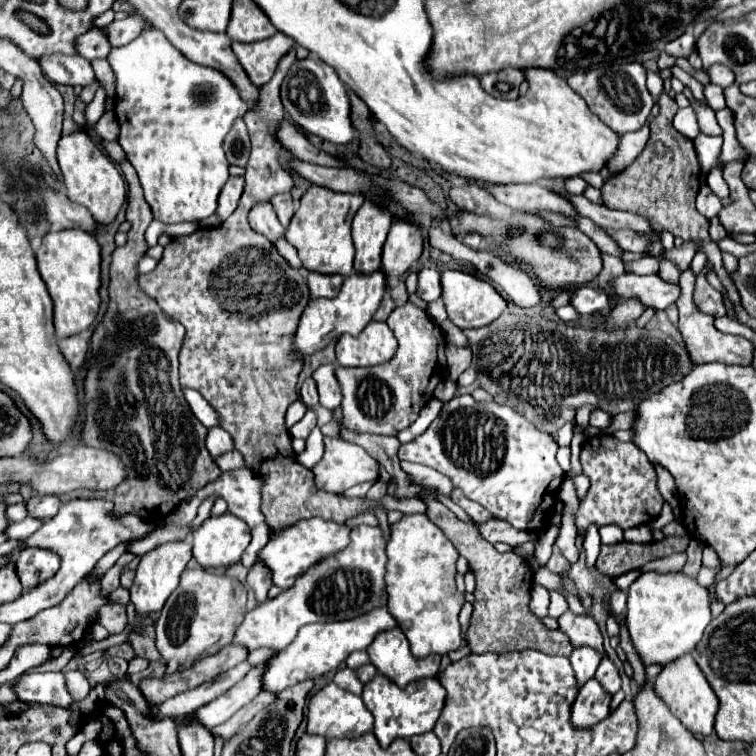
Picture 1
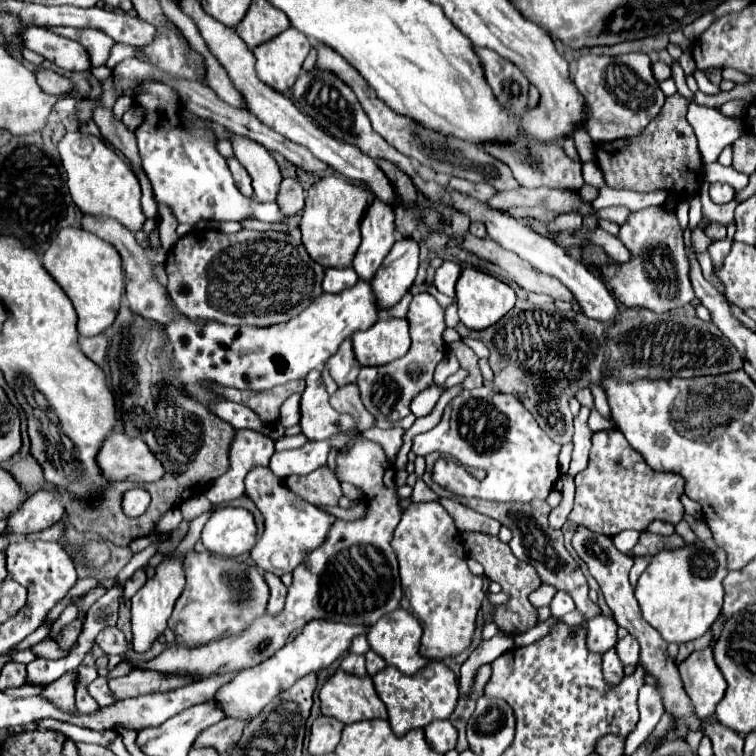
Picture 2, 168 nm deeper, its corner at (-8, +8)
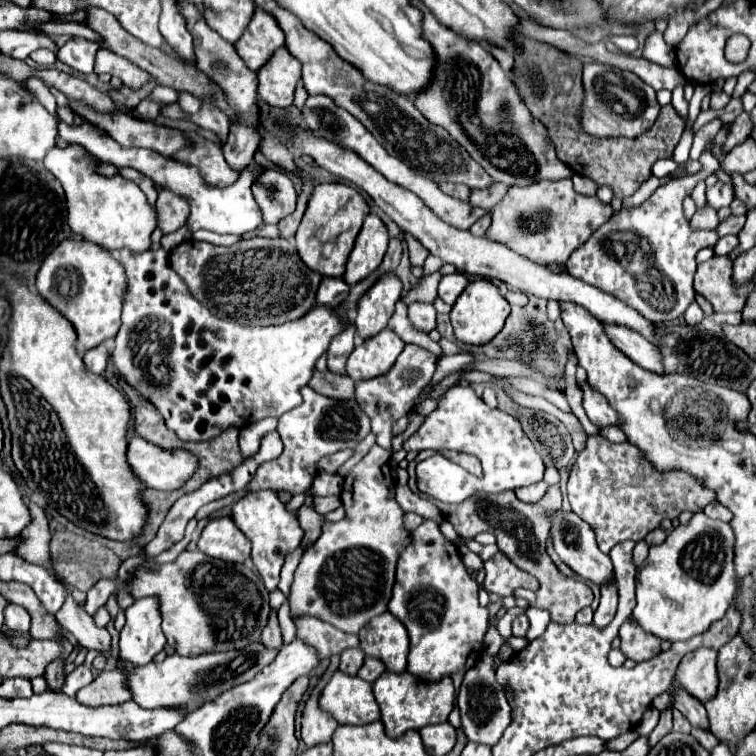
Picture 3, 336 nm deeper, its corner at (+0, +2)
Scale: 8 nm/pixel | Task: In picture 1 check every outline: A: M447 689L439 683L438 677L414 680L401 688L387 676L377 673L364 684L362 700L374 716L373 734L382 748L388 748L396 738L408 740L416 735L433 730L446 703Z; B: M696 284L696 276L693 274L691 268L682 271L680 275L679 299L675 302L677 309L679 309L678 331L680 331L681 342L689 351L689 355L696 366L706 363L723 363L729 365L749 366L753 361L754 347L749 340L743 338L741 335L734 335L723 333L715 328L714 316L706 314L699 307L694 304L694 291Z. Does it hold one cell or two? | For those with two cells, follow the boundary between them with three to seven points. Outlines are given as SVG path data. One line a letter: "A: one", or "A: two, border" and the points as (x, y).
A: one
B: one

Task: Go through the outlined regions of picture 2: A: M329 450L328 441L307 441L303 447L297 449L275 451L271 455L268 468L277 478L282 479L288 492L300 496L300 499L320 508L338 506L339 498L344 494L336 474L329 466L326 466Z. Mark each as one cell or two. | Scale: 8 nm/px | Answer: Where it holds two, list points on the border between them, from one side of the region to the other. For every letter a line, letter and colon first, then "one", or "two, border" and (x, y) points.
A: two, border (325, 466), (321, 465), (308, 473), (292, 474), (282, 479)

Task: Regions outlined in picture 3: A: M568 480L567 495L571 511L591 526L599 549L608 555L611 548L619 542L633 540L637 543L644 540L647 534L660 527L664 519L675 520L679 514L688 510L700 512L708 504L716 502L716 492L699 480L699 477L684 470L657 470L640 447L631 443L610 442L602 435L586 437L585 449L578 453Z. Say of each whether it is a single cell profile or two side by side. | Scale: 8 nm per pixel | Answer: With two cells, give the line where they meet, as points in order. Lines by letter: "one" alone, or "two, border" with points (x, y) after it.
A: one

